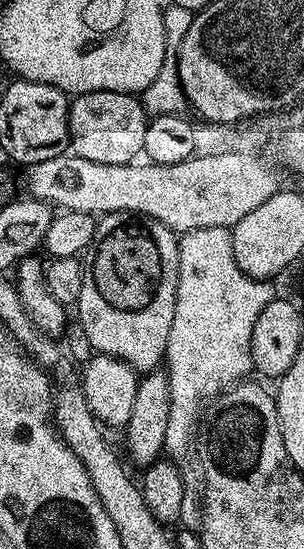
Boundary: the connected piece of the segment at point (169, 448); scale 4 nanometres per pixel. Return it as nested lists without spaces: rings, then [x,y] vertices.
[[[228,228],[182,232],[175,312],[165,356],[169,377],[169,426],[165,429],[163,450],[172,463],[182,464],[183,454],[190,447],[192,450],[193,424],[205,404],[252,374],[253,325],[257,325],[261,309],[273,298],[271,286],[270,282],[249,277],[237,267]]]

